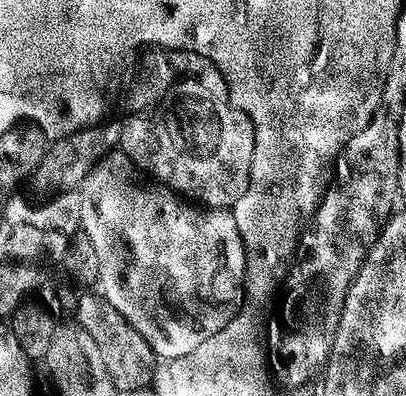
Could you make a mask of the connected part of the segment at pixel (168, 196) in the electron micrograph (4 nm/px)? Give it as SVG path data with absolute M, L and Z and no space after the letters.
M120 151L108 153L81 180L79 192L81 194L81 229L87 235L91 235L91 243L95 246L99 258L97 285L100 296L104 297L107 303L111 303L111 307L115 307L115 311L119 311L119 315L123 315L123 319L127 319L127 323L131 323L131 327L135 327L135 331L139 331L139 335L143 335L143 339L147 339L147 343L153 348L153 352L157 354L158 358L165 361L179 359L179 355L187 355L191 351L195 351L195 347L199 347L199 343L203 343L203 339L211 339L211 335L215 335L215 331L219 331L223 327L227 327L227 323L231 323L231 319L241 310L241 303L245 299L245 248L243 239L239 235L239 227L235 227L235 219L229 209L202 207L200 204L174 193L166 185L160 184L142 173L137 168L137 164L126 153Z

